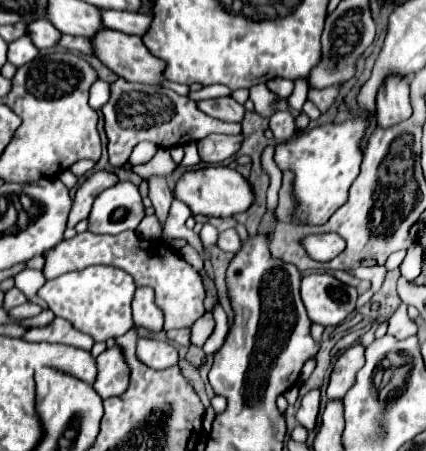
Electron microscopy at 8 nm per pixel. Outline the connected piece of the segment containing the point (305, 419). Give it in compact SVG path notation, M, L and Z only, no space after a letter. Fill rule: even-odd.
M313 388L303 396L301 406L297 410L297 420L307 430L313 430L315 422L317 422L317 414L319 414L319 388Z

